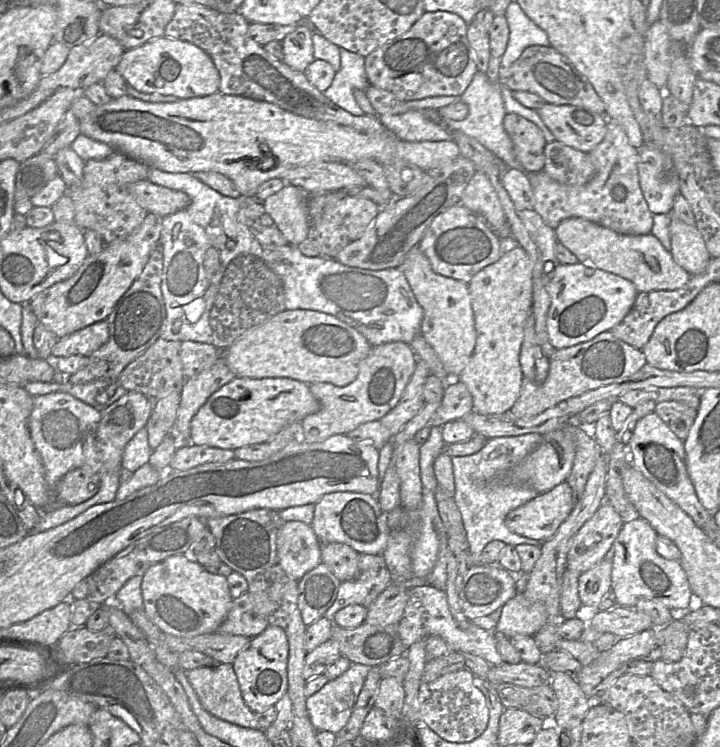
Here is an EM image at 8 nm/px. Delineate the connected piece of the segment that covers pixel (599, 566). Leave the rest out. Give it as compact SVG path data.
M604 558L588 571L580 574L578 595L581 608L575 617L584 618L585 610L598 610L600 601L611 593L612 558Z

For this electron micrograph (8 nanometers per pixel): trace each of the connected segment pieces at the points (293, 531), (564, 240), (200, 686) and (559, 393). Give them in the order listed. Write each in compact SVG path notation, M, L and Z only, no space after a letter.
M300 521L283 523L276 549L281 568L295 581L321 563L321 543L311 525Z
M582 217L566 218L554 230L558 242L574 253L579 261L628 279L639 292L677 290L691 277L652 233L625 235Z
M217 664L187 670L186 677L201 705L212 716L240 727L259 729L254 713L242 700L232 664Z
M611 331L603 332L590 341L555 350L549 359L545 382L537 385L523 378L519 397L509 412L516 419L533 418L562 401L603 386L621 383L646 364L642 350L618 339Z

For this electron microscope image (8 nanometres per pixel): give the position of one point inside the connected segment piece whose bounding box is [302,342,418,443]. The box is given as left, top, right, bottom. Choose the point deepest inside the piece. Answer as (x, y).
(383, 374)

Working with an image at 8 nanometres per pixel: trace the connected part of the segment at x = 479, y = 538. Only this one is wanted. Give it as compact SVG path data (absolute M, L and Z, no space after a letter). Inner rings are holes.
M537 433L497 437L486 440L480 451L473 455L451 458L455 487L453 499L466 532L472 566L479 564L483 549L492 541L504 542L515 549L522 544L541 546L541 542L510 532L505 526L505 518L511 511L538 495L538 492L530 487L513 484L508 475L511 469L542 441L543 436Z

